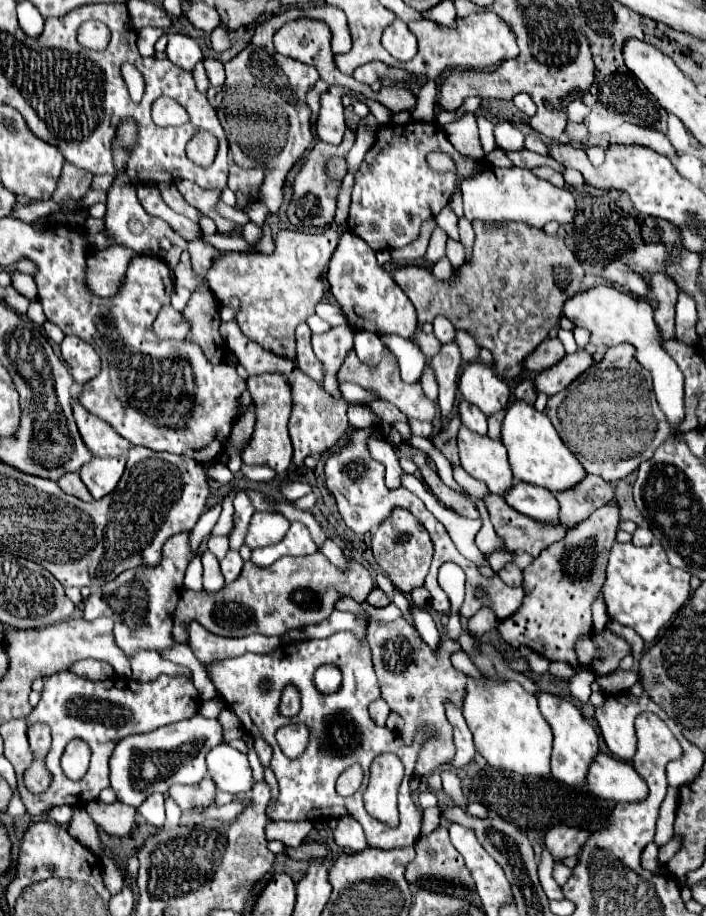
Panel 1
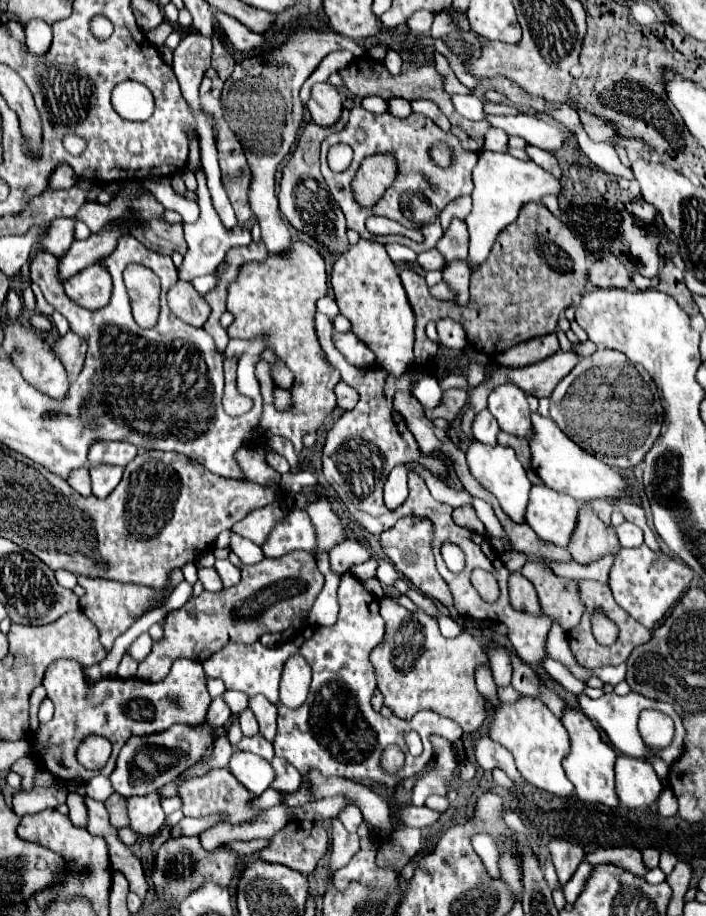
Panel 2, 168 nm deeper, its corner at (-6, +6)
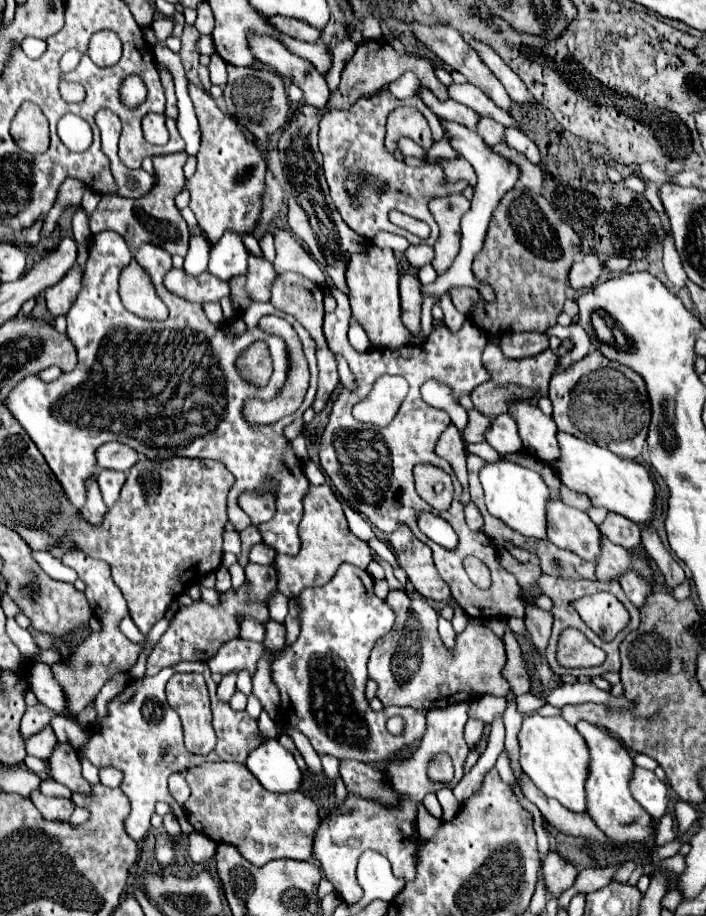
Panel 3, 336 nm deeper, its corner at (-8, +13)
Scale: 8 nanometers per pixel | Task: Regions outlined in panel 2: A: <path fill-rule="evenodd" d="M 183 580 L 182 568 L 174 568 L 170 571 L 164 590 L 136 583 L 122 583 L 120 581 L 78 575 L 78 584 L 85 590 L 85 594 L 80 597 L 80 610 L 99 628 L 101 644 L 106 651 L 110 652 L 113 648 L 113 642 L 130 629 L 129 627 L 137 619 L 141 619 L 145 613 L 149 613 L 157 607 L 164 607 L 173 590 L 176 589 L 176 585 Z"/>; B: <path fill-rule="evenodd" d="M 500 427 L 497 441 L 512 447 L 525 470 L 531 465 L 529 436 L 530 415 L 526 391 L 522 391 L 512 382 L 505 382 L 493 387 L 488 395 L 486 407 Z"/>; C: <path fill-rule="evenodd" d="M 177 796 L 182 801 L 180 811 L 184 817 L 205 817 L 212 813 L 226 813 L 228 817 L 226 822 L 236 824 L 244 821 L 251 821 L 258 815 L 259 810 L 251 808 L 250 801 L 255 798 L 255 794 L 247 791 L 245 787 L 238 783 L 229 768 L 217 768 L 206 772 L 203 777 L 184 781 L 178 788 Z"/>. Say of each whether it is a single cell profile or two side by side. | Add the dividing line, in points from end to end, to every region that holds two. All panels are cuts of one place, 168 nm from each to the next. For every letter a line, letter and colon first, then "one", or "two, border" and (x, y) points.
A: one
B: two, border (500, 430), (502, 429), (514, 435), (524, 437), (527, 440)
C: one

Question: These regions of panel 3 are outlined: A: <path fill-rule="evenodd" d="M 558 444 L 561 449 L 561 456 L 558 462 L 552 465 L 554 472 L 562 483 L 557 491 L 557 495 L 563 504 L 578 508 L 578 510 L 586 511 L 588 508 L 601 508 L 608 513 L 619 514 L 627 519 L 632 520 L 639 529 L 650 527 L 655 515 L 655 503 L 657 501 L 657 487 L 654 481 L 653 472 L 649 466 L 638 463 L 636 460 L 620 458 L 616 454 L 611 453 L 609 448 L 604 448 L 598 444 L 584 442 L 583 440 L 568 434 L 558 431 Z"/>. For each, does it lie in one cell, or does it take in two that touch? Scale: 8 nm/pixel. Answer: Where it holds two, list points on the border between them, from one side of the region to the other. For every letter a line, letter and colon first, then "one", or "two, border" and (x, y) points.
A: two, border (562, 485), (565, 484), (571, 489), (583, 493), (593, 506)

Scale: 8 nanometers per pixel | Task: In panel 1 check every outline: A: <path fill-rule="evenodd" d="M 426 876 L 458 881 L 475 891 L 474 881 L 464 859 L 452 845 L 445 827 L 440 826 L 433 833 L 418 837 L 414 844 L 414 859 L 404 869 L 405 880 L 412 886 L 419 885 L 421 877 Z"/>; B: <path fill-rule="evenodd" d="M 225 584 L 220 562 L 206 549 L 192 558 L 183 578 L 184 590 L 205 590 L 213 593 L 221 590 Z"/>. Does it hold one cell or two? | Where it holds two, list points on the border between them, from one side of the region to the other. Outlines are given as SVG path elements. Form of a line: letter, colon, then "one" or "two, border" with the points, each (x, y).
A: one
B: two, border (200, 555), (202, 567), (201, 586), (203, 589)

